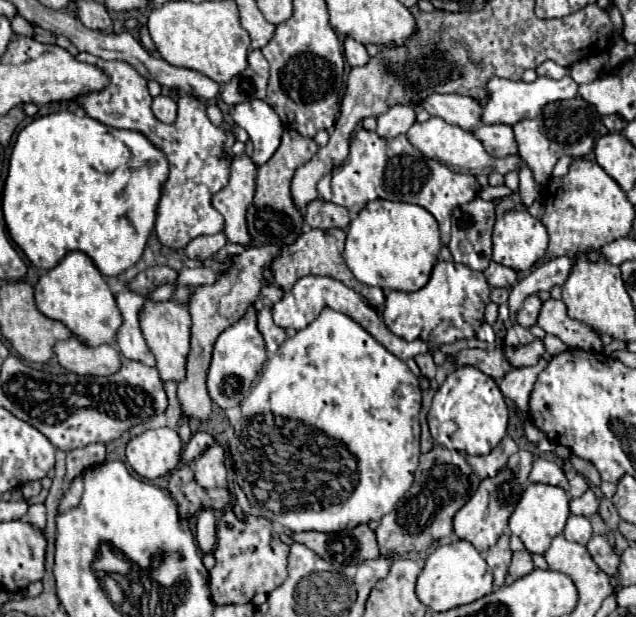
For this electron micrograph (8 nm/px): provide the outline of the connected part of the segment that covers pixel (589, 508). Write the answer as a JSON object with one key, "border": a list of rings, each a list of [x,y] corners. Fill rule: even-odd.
{"border":[[[587,490],[583,496],[579,498],[573,498],[571,500],[571,514],[577,514],[577,516],[593,516],[599,508],[599,502],[595,498],[595,494],[591,490]]]}

